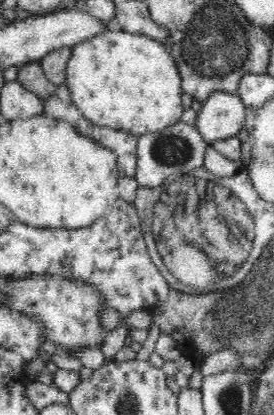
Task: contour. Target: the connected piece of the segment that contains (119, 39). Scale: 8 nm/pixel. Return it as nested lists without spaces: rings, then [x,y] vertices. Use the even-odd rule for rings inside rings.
[[[113,26],[75,43],[64,84],[83,116],[102,127],[138,136],[182,120],[182,78],[175,59],[168,46],[139,33]]]

